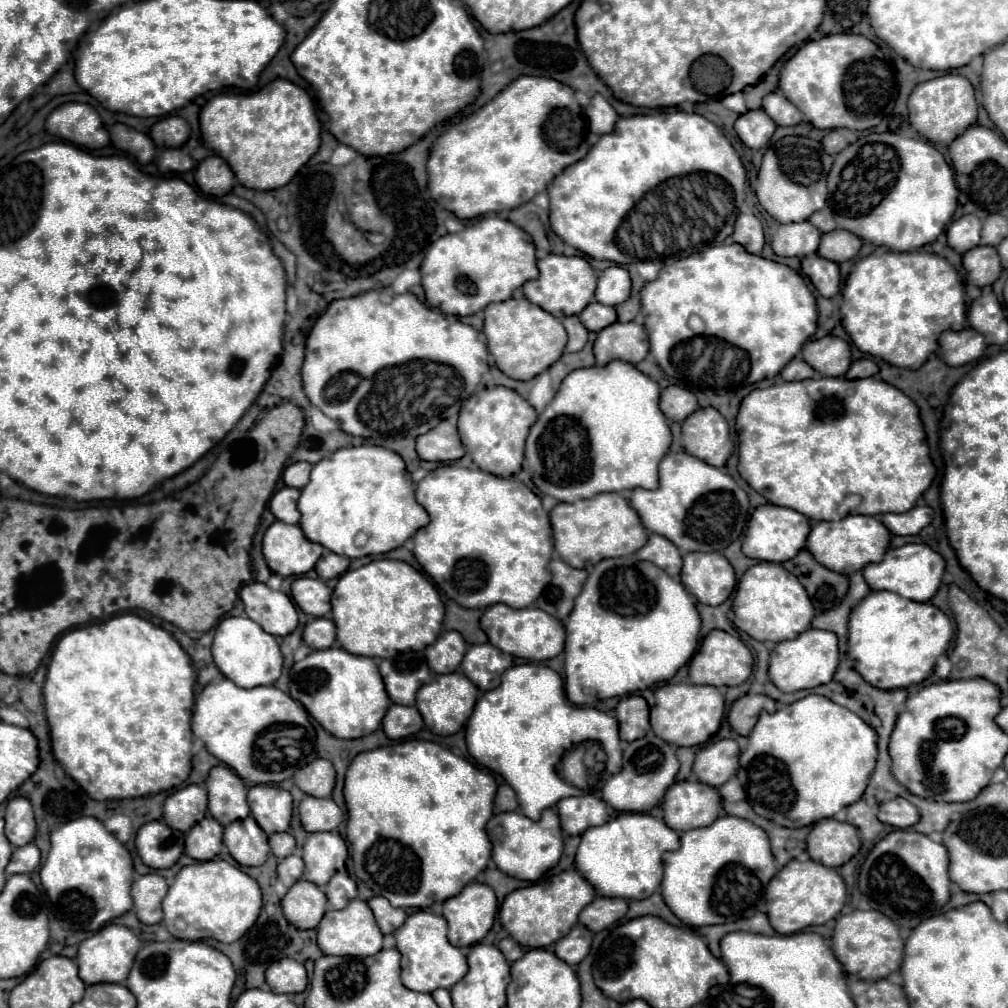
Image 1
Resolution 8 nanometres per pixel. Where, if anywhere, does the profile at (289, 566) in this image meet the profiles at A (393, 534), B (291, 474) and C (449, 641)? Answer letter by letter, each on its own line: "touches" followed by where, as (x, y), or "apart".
A: touches (311, 540)
B: apart
C: apart

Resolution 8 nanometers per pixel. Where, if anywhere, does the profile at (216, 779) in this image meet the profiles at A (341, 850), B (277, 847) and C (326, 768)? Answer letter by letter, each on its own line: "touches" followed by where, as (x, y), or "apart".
A: apart
B: apart
C: apart

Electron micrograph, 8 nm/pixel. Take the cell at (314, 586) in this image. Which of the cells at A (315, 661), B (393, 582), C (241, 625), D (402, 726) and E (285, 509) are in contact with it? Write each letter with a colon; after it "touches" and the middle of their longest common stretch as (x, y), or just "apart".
A: apart
B: touches (330, 600)
C: apart
D: apart
E: apart

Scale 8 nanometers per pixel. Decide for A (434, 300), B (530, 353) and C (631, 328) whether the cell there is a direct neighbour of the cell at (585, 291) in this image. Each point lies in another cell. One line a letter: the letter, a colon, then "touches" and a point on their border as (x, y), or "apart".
A: touches (532, 278)
B: touches (539, 306)
C: apart

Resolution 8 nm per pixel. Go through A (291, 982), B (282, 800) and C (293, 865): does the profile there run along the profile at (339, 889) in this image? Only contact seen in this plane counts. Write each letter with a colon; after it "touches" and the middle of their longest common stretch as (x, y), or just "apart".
A: apart
B: apart
C: apart

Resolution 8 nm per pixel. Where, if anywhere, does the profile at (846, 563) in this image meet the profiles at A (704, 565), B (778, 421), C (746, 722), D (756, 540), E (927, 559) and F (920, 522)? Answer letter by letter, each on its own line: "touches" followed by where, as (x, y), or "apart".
A: apart
B: touches (826, 520)
C: apart
D: touches (808, 534)
E: touches (877, 561)
F: touches (884, 525)

